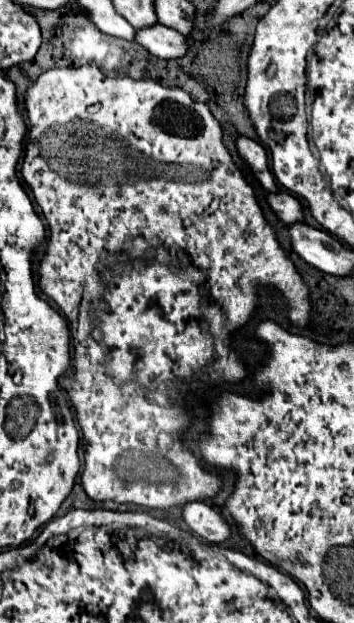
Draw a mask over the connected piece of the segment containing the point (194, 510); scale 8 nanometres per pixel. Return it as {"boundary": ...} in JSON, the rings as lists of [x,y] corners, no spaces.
{"boundary":[[[193,502],[183,506],[183,518],[195,534],[211,544],[223,544],[231,538],[231,526],[219,512],[215,512],[205,502]]]}

